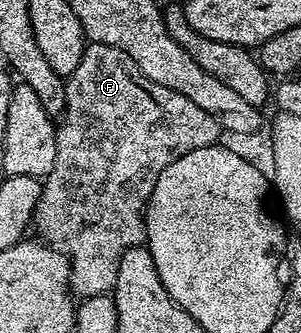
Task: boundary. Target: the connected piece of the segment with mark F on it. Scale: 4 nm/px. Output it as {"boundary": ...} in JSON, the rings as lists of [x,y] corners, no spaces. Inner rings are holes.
{"boundary":[[[87,44],[84,55],[80,59],[80,67],[72,71],[70,77],[65,78],[66,83],[66,108],[60,114],[60,120],[56,125],[56,163],[52,163],[52,171],[42,181],[42,194],[40,203],[36,203],[36,211],[32,222],[33,228],[38,228],[37,236],[45,244],[53,245],[63,250],[67,257],[70,258],[70,288],[79,298],[95,297],[110,293],[116,283],[116,271],[120,267],[120,255],[132,247],[143,244],[146,239],[146,205],[150,201],[152,191],[156,187],[156,179],[160,179],[160,171],[168,167],[180,155],[188,155],[188,151],[196,151],[200,147],[219,144],[220,127],[208,111],[200,111],[192,99],[184,99],[176,91],[168,87],[160,87],[160,83],[152,83],[136,67],[136,63],[122,49],[117,49],[111,45]]]}

